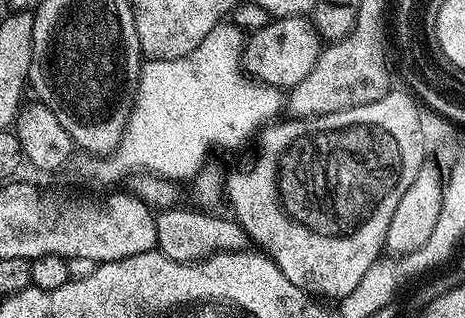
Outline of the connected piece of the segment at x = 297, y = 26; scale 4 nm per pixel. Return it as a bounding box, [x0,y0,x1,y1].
[240,18,322,88]

